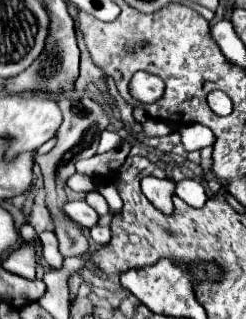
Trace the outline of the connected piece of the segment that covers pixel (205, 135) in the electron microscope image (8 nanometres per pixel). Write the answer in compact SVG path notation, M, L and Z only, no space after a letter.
M199 123L183 127L179 133L181 133L183 147L189 153L191 151L201 151L203 147L213 147L213 143L215 143L213 131L209 127L205 127L205 125L199 125Z

